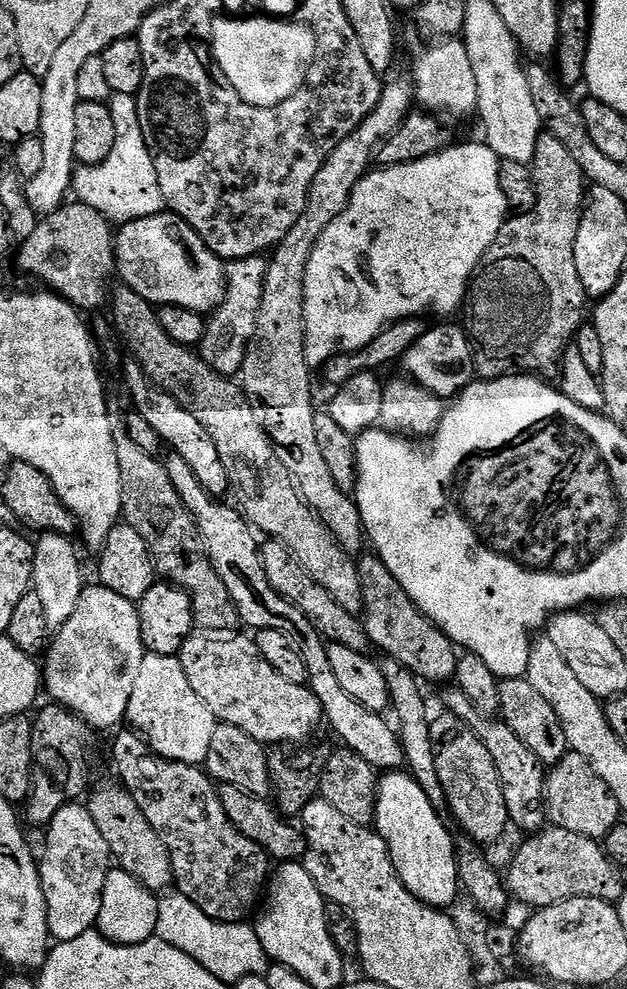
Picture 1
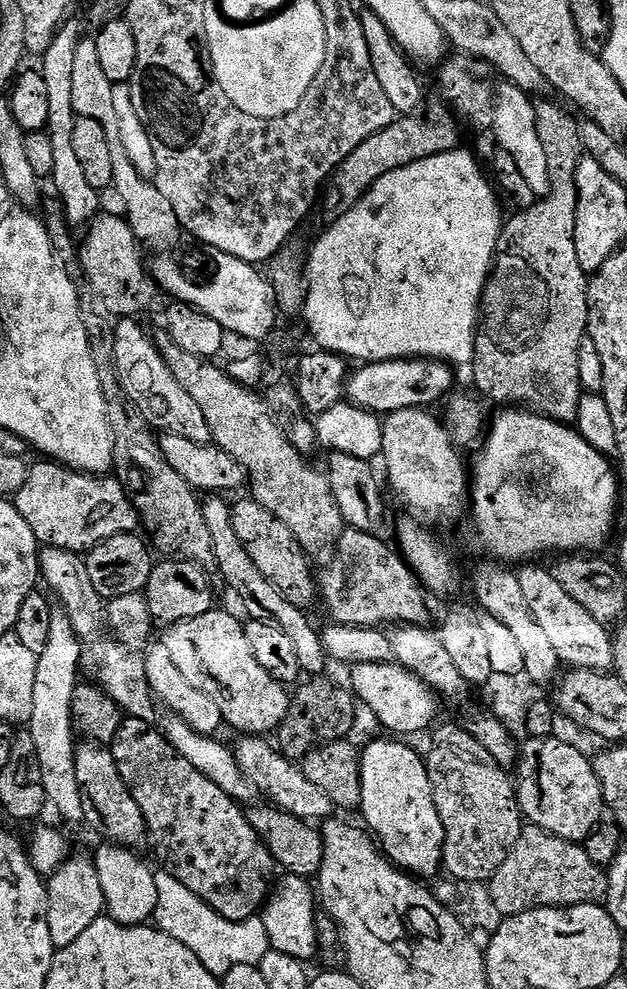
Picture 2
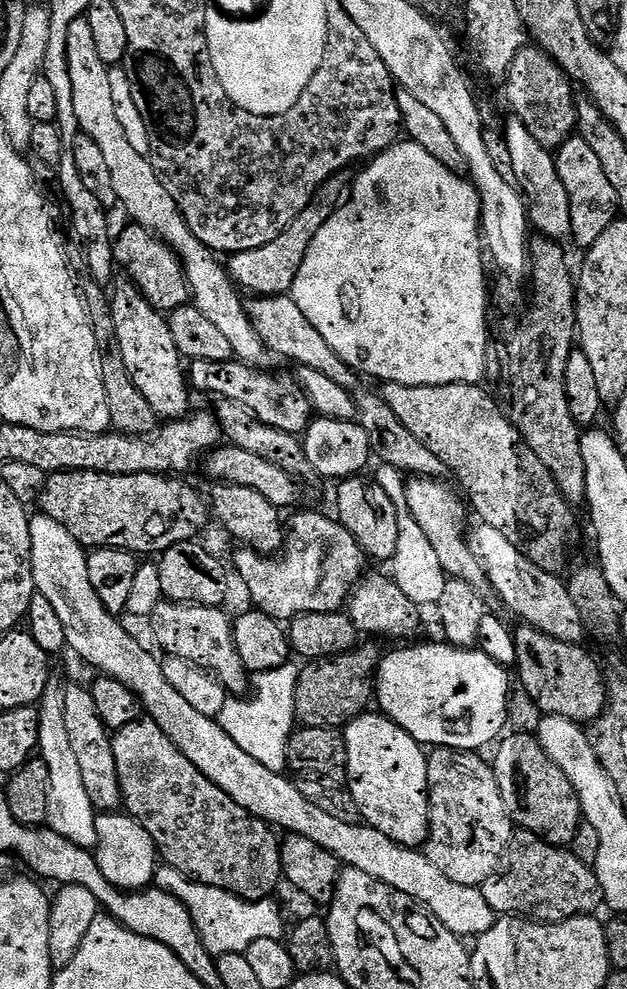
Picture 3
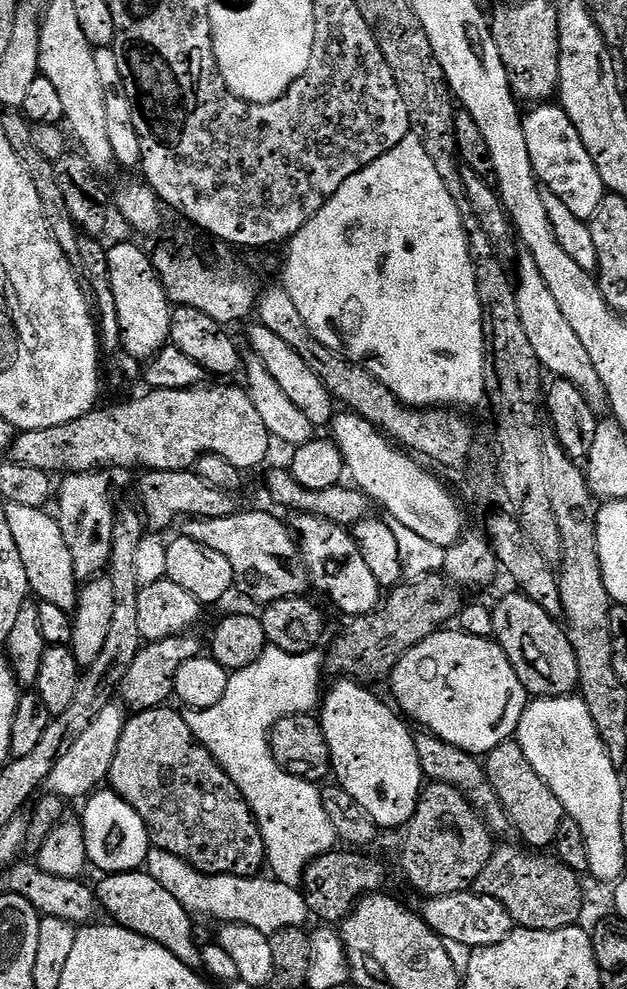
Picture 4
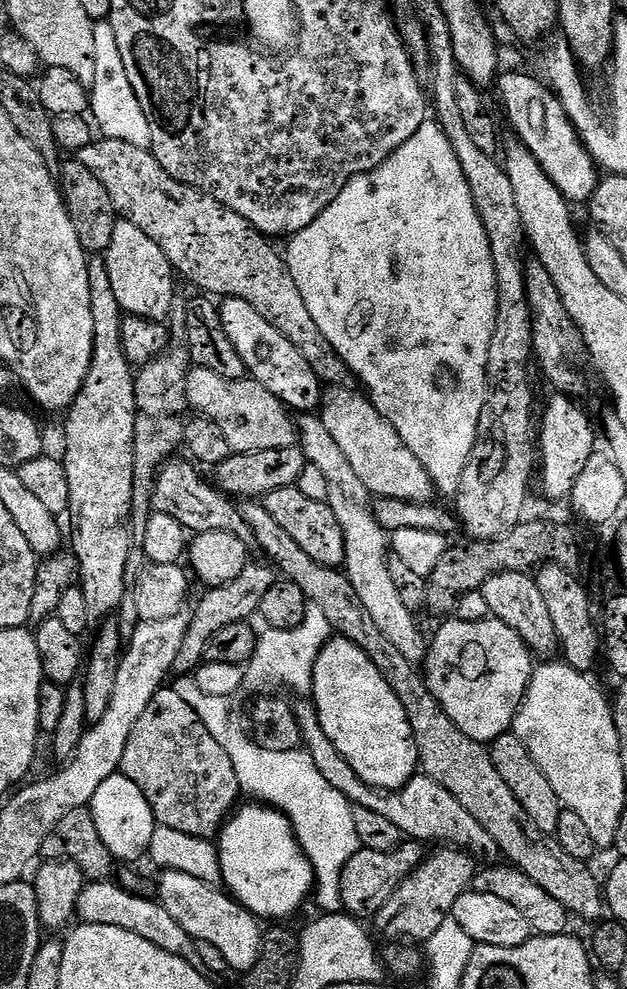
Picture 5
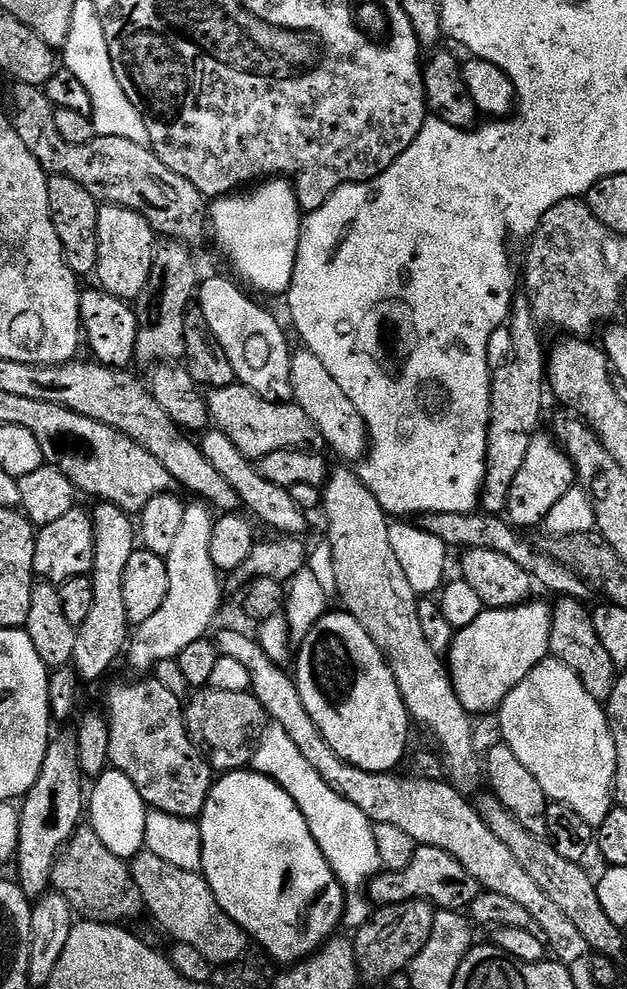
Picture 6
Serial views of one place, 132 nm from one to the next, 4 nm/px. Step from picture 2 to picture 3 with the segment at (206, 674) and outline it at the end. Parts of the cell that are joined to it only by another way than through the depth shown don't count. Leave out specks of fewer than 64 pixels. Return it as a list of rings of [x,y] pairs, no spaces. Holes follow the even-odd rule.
[[[162,602],[152,611],[150,623],[164,654],[186,658],[199,668],[205,668],[223,684],[224,691],[233,697],[243,697],[249,691],[250,673],[238,656],[232,633],[233,621],[223,607],[207,608],[201,604]]]

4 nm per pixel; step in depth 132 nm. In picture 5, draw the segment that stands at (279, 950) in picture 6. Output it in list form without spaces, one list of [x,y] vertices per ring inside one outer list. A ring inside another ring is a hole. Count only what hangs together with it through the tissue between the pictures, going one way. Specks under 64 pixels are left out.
[[[248,802],[245,808],[243,806],[237,807],[235,811],[229,815],[225,825],[220,829],[218,833],[218,855],[220,858],[220,880],[223,887],[227,889],[233,900],[237,900],[245,908],[246,911],[251,912],[253,916],[259,918],[261,921],[267,922],[267,920],[276,920],[272,922],[284,922],[287,916],[292,916],[300,908],[300,903],[304,899],[309,899],[310,893],[314,888],[314,877],[311,872],[311,867],[304,855],[300,851],[300,847],[296,841],[294,833],[292,833],[292,827],[289,825],[289,821],[286,816],[281,812],[277,812],[274,808],[269,806],[261,806],[256,802]]]

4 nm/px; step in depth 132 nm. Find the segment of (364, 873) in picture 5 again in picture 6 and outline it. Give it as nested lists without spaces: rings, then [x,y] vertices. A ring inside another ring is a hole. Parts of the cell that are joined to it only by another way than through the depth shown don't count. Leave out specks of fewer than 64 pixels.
[[[421,844],[414,858],[410,858],[410,866],[406,866],[406,870],[384,870],[373,876],[367,884],[366,895],[376,906],[401,904],[407,900],[426,900],[437,909],[463,913],[471,909],[474,898],[478,898],[481,891],[474,874],[470,874],[470,870],[466,870],[458,858],[446,854],[446,850],[438,850],[438,846]]]

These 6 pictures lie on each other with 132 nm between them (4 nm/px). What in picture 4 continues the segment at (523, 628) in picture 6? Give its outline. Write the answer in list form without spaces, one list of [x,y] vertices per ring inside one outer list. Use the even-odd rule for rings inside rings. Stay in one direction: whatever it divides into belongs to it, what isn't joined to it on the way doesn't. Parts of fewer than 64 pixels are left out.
[[[480,604],[465,605],[459,624],[465,632],[435,632],[402,657],[390,677],[391,699],[409,721],[417,720],[421,729],[442,738],[442,742],[473,754],[487,754],[515,737],[530,697],[500,645],[490,638],[491,609]]]

